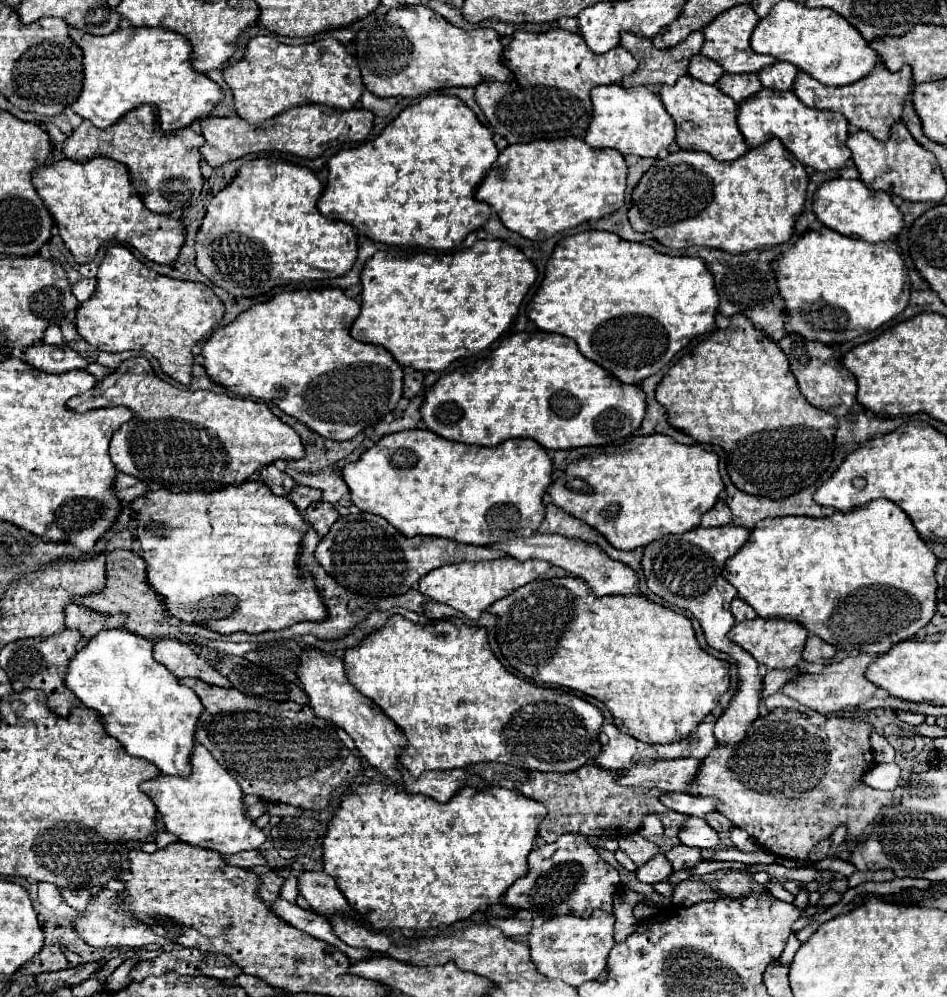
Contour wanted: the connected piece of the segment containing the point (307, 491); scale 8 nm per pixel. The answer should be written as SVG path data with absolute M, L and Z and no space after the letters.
M295 486L289 494L289 500L299 508L299 510L305 510L309 504L313 502L319 502L321 500L321 492L311 488L311 486Z

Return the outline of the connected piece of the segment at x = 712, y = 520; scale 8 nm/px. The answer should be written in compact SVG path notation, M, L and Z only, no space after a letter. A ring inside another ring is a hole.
M721 500L709 512L705 512L703 518L701 518L701 526L703 528L717 528L717 526L729 526L729 524L733 524L731 510Z

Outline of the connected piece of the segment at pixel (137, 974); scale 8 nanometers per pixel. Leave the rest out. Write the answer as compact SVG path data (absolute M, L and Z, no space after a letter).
M175 944L171 952L161 952L159 956L151 960L137 962L129 972L129 978L143 980L147 976L165 974L167 970L175 970L181 974L205 974L205 976L229 978L229 980L241 974L241 968L229 962L229 958L223 954L215 956L213 952L201 952L195 948L185 948L185 946Z

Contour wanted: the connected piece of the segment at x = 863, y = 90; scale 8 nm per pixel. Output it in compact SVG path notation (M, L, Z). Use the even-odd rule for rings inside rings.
M879 62L875 66L875 70L865 76L863 80L849 84L849 86L825 86L819 80L811 78L805 72L799 72L797 80L795 80L795 96L817 110L831 110L831 112L839 112L843 114L849 124L857 126L859 130L869 132L871 136L875 136L877 140L889 140L889 132L891 132L891 124L895 124L897 120L901 120L901 112L903 112L903 104L907 102L909 94L911 94L911 86L913 86L913 74L909 66L903 66L899 72L889 72L885 68L883 62Z

